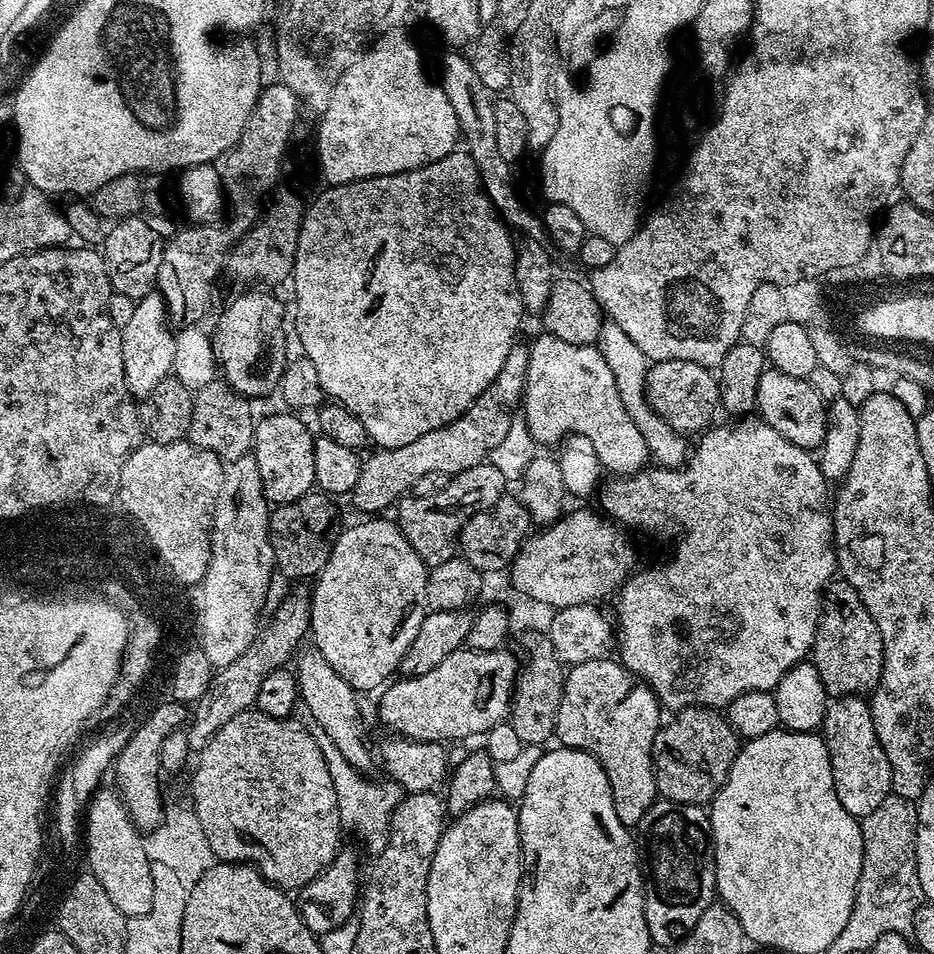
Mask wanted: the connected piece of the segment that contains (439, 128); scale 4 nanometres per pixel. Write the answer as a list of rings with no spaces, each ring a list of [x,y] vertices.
[[[391,30],[381,32],[363,50],[355,54],[352,61],[348,62],[349,70],[344,79],[340,80],[339,87],[336,88],[333,96],[332,108],[328,108],[326,122],[318,122],[318,127],[322,129],[322,138],[338,138],[338,184],[352,184],[356,180],[367,180],[370,176],[393,176],[399,172],[409,172],[415,168],[426,166],[435,160],[446,158],[451,152],[457,151],[458,141],[461,139],[458,118],[454,114],[454,108],[446,98],[446,94],[441,90],[439,83],[428,81],[428,76],[424,73],[424,64],[420,61],[420,52],[416,49],[416,44],[402,30]]]

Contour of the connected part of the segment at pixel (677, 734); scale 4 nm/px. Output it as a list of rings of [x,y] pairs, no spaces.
[[[681,708],[673,716],[676,717],[669,724],[667,721],[656,731],[652,747],[652,769],[656,771],[657,793],[665,800],[673,800],[675,804],[711,805],[730,774],[730,766],[734,766],[734,758],[740,753],[740,735],[732,728],[727,715],[714,708]]]

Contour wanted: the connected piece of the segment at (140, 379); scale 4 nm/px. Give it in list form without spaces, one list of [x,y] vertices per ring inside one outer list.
[[[159,291],[145,292],[139,299],[133,303],[130,319],[120,330],[120,337],[124,377],[128,383],[129,393],[133,397],[143,398],[152,393],[154,386],[158,386],[158,382],[162,382],[171,373],[176,338],[173,329],[168,329],[168,324],[170,325],[168,308]]]

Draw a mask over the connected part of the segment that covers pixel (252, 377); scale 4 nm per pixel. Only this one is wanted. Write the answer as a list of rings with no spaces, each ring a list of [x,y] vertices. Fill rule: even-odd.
[[[244,292],[234,297],[217,318],[211,337],[219,375],[238,395],[255,398],[279,389],[289,352],[284,345],[284,308],[270,293]]]

